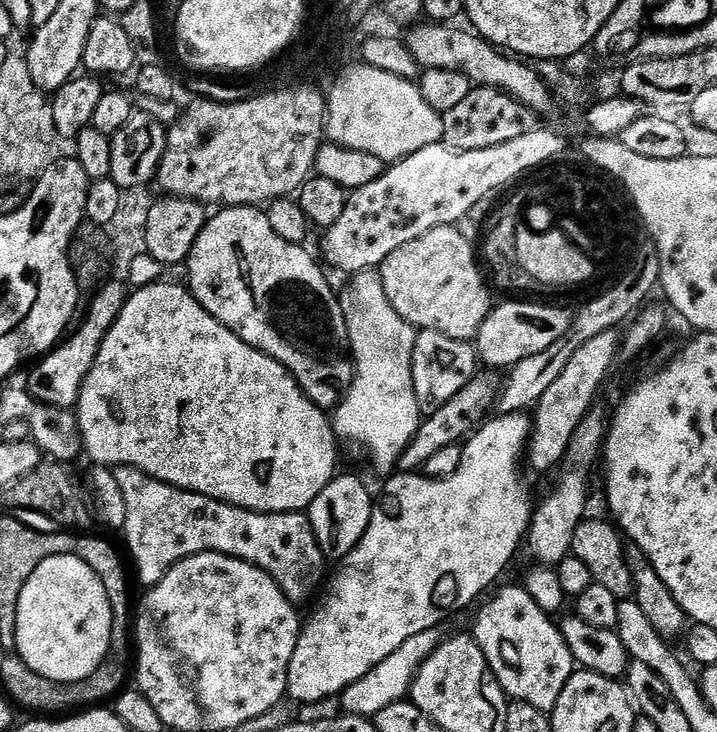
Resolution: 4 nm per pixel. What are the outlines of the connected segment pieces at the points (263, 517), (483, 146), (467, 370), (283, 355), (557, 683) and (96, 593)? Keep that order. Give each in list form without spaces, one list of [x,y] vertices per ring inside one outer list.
[[[117,468],[115,469],[116,477],[118,478],[118,486],[122,486],[122,495],[126,498],[126,522],[124,523],[124,527],[122,529],[122,535],[128,539],[128,548],[132,551],[132,560],[131,563],[134,565],[136,563],[136,568],[140,571],[140,580],[144,583],[144,586],[151,586],[153,584],[157,584],[158,582],[162,582],[162,578],[168,571],[173,568],[178,562],[182,562],[186,558],[190,558],[191,556],[197,556],[198,554],[202,554],[203,552],[217,552],[218,554],[222,554],[223,556],[232,556],[235,560],[244,560],[247,564],[253,564],[254,566],[258,566],[262,571],[269,572],[271,576],[273,576],[278,582],[278,586],[282,589],[282,591],[286,594],[286,598],[291,600],[293,604],[297,606],[303,606],[304,603],[307,602],[308,599],[311,598],[312,595],[316,592],[316,587],[319,586],[320,583],[324,580],[324,564],[326,565],[326,557],[324,551],[320,548],[318,544],[318,538],[314,534],[314,530],[312,529],[312,523],[308,520],[307,515],[304,512],[255,512],[254,510],[250,510],[249,508],[239,508],[238,506],[234,506],[233,504],[227,504],[226,502],[222,502],[221,500],[215,500],[214,498],[210,498],[206,494],[198,494],[197,492],[191,492],[190,490],[182,490],[181,488],[175,488],[174,486],[170,486],[166,482],[162,482],[161,480],[155,480],[153,476],[147,476],[142,470],[138,470],[137,468]]]
[[[474,86],[454,110],[443,113],[444,139],[449,144],[465,152],[466,150],[490,150],[492,146],[502,146],[502,142],[514,142],[514,138],[522,138],[522,134],[530,134],[538,127],[538,113],[520,100],[516,100],[508,92],[497,88]]]
[[[429,328],[417,331],[412,351],[412,381],[421,417],[433,416],[461,392],[478,375],[476,364],[478,365],[478,349],[475,343],[446,338],[446,334],[438,334],[438,330]]]
[[[224,206],[219,209],[220,212],[209,219],[208,224],[202,230],[202,234],[198,238],[198,242],[194,244],[192,255],[186,261],[186,269],[188,268],[188,280],[190,291],[196,300],[213,316],[218,322],[222,322],[234,334],[238,334],[238,338],[242,338],[242,342],[246,342],[250,346],[254,346],[260,352],[266,353],[270,358],[274,358],[289,374],[295,378],[312,402],[318,407],[325,410],[335,410],[339,408],[341,400],[348,395],[348,391],[352,388],[352,380],[356,377],[356,366],[352,354],[352,339],[348,336],[348,318],[346,315],[345,305],[340,304],[340,300],[336,297],[336,292],[332,289],[332,284],[328,281],[326,273],[320,269],[320,264],[307,251],[307,247],[299,244],[291,244],[286,242],[286,238],[278,238],[278,234],[274,234],[274,230],[268,221],[267,211],[261,210],[256,206]]]
[[[524,586],[502,589],[477,614],[476,625],[470,632],[504,693],[512,700],[521,700],[551,713],[558,694],[562,694],[573,674],[574,661],[553,617],[539,608],[527,589]]]
[[[51,556],[30,574],[20,592],[18,618],[16,619],[15,651],[38,674],[59,684],[85,680],[106,658],[112,645],[112,607],[104,584],[86,562],[76,556]]]

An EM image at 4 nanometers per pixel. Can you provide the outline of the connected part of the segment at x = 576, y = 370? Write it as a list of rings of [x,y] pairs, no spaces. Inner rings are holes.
[[[615,328],[590,338],[590,342],[586,342],[586,346],[582,346],[574,358],[570,358],[558,382],[554,382],[554,386],[542,394],[540,403],[534,408],[532,439],[526,449],[527,467],[529,464],[536,472],[548,472],[567,457],[572,436],[597,403],[596,395],[599,394],[604,379],[611,374],[612,367],[618,364],[621,343],[621,333]]]

